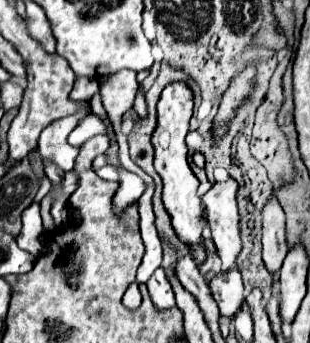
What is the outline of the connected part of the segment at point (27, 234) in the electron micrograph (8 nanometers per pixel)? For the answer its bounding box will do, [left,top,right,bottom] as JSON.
[16,201,44,257]

